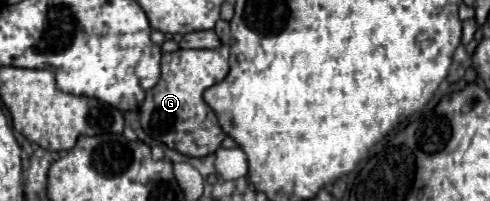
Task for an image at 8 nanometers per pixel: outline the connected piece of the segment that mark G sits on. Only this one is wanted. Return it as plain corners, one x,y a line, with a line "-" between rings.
219,19
214,28
222,45
218,49
180,49
162,55
162,71
158,83
146,93
146,101
140,107
142,129
166,147
186,157
206,157
220,149
226,133
222,131
216,113
206,105
202,93
220,83
229,72
228,49
230,25

